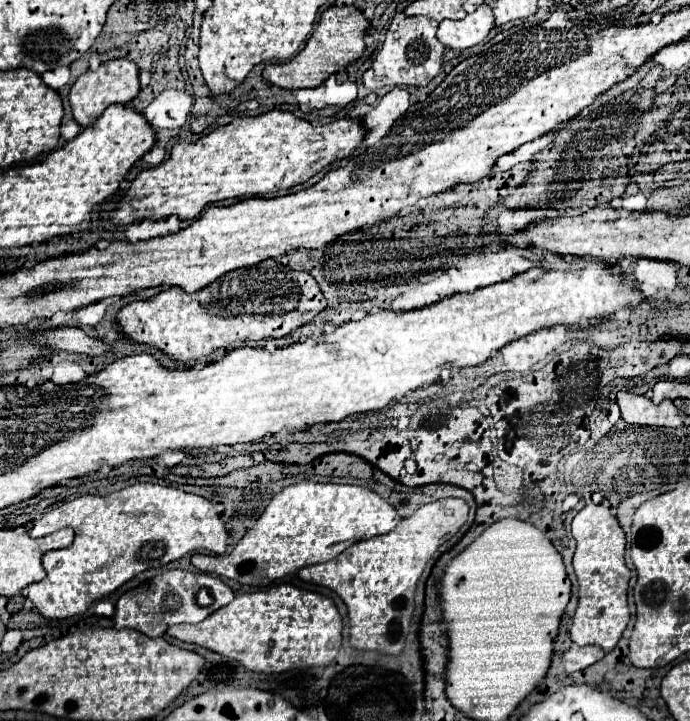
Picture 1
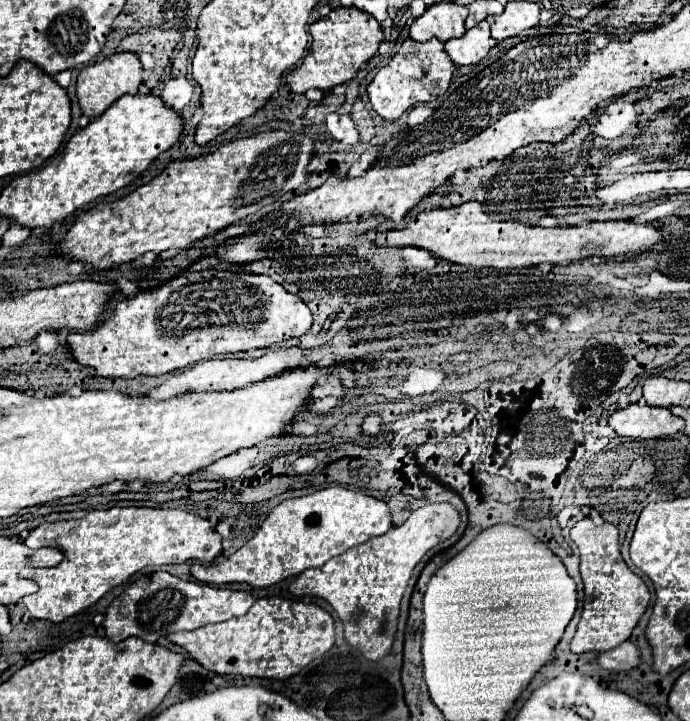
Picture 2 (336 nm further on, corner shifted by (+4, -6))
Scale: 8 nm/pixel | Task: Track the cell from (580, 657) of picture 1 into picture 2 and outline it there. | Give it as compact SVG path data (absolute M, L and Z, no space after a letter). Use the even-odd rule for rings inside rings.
M625 641L615 649L599 653L595 663L607 671L629 671L639 665L639 651L633 643Z

